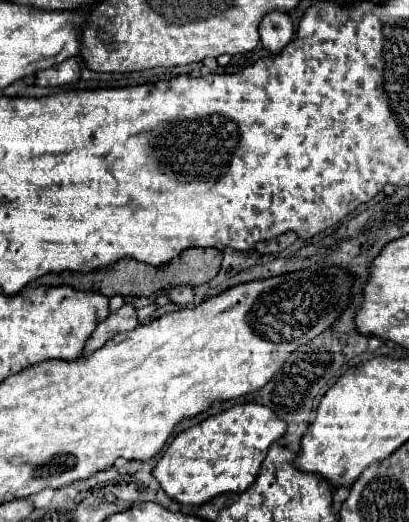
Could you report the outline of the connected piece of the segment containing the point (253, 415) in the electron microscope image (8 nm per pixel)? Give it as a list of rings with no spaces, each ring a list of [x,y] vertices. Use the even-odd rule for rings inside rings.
[[[240,404],[180,432],[152,470],[152,476],[172,500],[184,506],[200,506],[224,492],[244,492],[258,476],[270,444],[284,432],[286,422],[270,408],[260,404]]]

